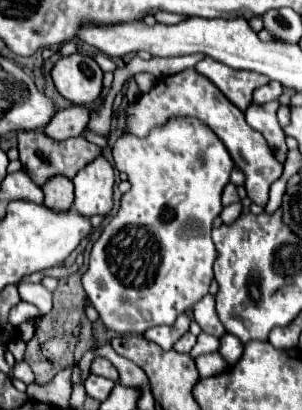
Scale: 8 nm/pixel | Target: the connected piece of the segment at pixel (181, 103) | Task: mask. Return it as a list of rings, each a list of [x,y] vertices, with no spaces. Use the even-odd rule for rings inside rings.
[[[189,68],[179,74],[157,80],[157,84],[149,92],[141,94],[141,98],[137,102],[129,104],[125,134],[147,136],[147,132],[151,128],[167,122],[167,118],[173,118],[173,116],[195,116],[195,118],[203,120],[223,140],[229,154],[233,156],[233,162],[245,172],[245,188],[247,188],[247,196],[251,198],[251,202],[255,202],[259,206],[267,204],[269,186],[281,178],[283,164],[277,162],[277,158],[275,158],[273,150],[269,148],[267,140],[263,138],[263,134],[259,134],[257,130],[251,130],[251,126],[247,126],[245,114],[237,106],[233,106],[225,98],[225,94],[213,82],[209,82],[209,78],[199,74],[195,68]]]

